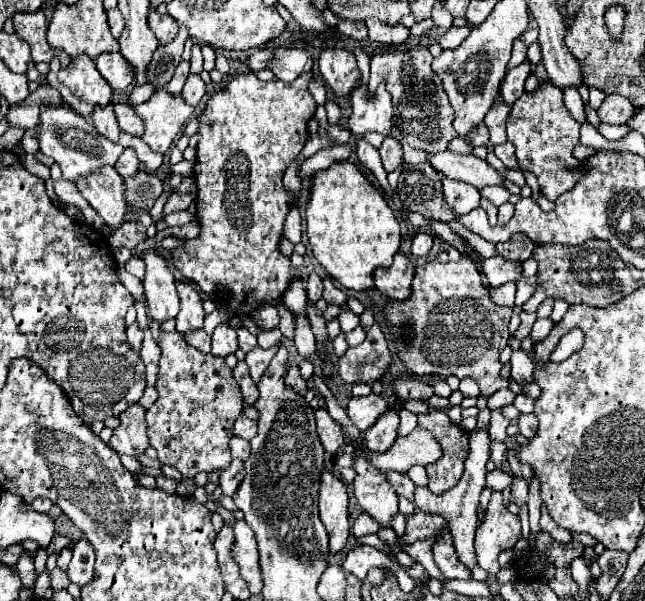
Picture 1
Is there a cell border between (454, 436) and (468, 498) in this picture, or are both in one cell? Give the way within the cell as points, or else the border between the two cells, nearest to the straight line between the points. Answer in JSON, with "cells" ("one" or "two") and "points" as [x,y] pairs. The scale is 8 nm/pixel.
{"cells":"two","points":[[427,486],[434,494],[439,495],[456,486],[460,481],[461,475],[464,475],[465,461],[468,459],[470,451],[470,434]]}

